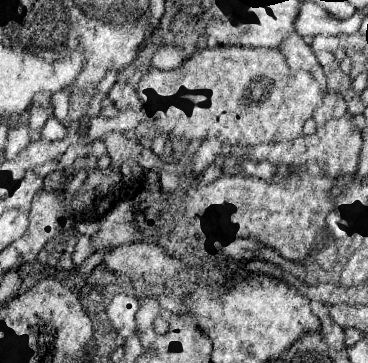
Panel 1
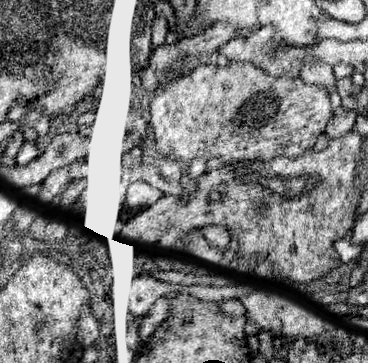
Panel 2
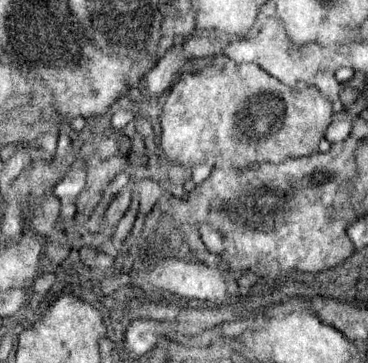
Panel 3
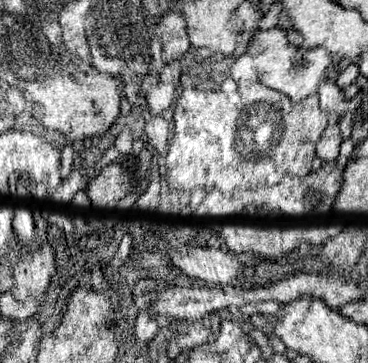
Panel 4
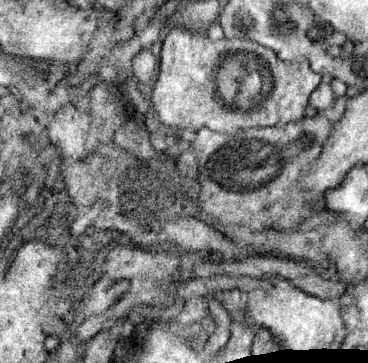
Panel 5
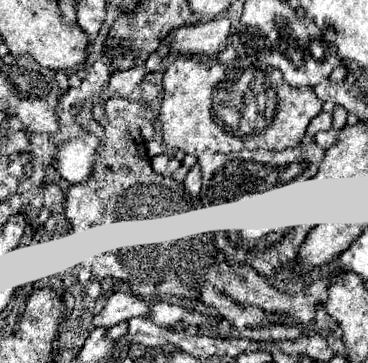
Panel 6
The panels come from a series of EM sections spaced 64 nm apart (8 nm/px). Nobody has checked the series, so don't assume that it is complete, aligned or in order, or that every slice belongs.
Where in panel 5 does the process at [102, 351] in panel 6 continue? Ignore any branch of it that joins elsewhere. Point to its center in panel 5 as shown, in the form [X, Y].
[103, 296]

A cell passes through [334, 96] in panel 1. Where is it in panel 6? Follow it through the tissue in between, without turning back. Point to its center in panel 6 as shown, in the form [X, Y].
[322, 123]

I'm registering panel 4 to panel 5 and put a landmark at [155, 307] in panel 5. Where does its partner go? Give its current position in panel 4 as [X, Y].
[191, 336]

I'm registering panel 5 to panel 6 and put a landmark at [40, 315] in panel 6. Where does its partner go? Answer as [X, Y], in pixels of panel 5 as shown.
[29, 266]

